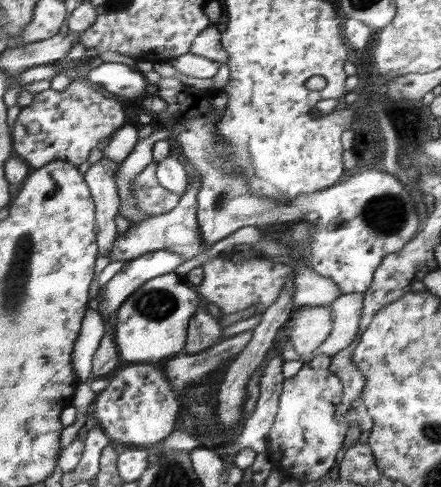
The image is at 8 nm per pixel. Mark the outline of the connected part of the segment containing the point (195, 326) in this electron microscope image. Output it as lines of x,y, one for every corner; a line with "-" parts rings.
199,308
195,314
188,324
188,345
185,346
187,355
200,353
223,340
220,338
221,326
207,310

